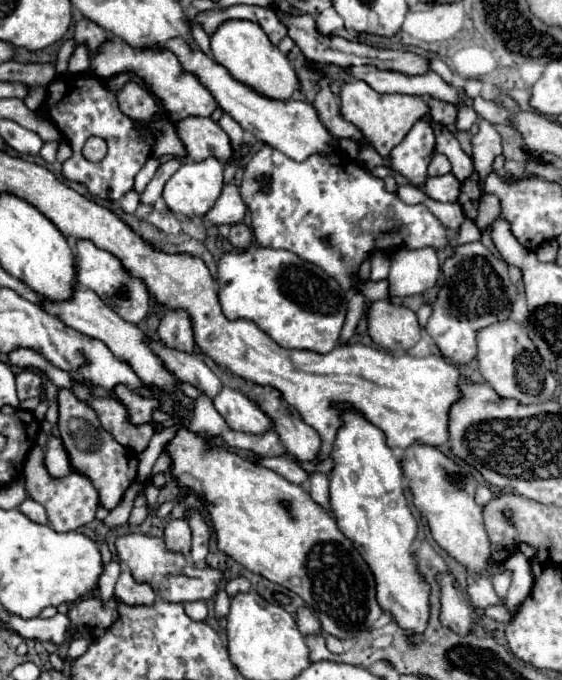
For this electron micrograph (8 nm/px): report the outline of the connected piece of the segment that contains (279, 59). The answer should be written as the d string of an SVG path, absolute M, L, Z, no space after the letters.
M225 20L211 36L211 52L213 60L225 66L233 78L255 86L255 90L263 90L263 94L271 94L271 98L291 98L291 94L299 90L297 74L287 56L273 46L263 28L251 20Z

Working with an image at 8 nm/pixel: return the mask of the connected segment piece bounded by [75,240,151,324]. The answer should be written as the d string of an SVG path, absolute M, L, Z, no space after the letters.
M75 240L75 280L79 286L93 290L113 312L117 312L125 322L139 324L149 312L149 290L143 280L131 276L119 258L109 254L107 250L97 248L89 240Z

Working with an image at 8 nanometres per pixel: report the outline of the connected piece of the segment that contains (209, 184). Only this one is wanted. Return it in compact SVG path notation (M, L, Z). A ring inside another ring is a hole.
M211 156L203 162L185 162L165 184L163 198L169 210L191 216L191 218L199 218L207 214L207 210L215 204L215 200L221 194L221 188L223 188L223 164Z

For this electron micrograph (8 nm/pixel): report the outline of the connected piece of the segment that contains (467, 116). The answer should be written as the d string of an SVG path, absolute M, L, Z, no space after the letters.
M463 106L463 110L459 110L459 114L457 114L457 128L459 130L469 130L477 122L477 118L479 116L475 114L475 110Z

